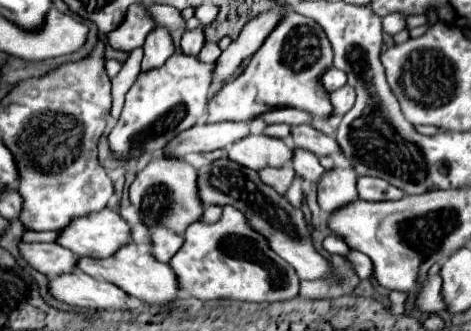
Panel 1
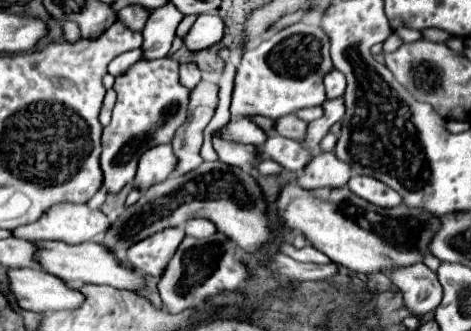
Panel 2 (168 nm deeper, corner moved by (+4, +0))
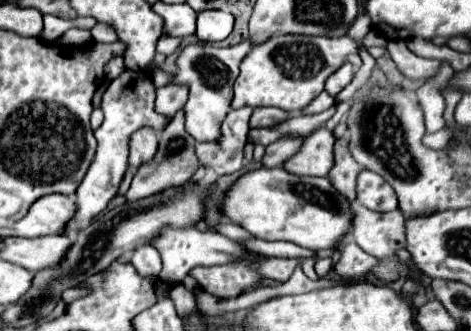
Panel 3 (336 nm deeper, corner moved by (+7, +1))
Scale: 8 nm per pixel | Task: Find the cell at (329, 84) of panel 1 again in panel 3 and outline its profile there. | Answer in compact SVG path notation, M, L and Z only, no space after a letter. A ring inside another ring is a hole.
M343 64L327 82L325 82L325 90L331 94L331 96L337 96L351 80L353 80L353 64Z

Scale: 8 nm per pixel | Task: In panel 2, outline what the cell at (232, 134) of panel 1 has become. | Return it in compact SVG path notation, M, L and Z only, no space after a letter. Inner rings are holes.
M240 117L224 125L220 131L220 137L226 141L236 141L236 143L250 143L250 145L262 145L268 137L266 133L248 117Z

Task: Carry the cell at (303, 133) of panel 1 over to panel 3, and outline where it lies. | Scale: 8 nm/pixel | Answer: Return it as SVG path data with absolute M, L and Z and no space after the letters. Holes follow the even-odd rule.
M255 108L249 124L251 124L251 128L265 128L265 126L273 126L273 124L285 120L285 116L289 116L289 114L283 112L281 108Z

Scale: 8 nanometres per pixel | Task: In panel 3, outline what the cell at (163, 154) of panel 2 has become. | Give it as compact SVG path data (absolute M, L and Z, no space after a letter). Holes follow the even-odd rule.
M139 128L133 132L129 140L129 164L139 168L141 164L149 162L157 152L157 132L153 128Z

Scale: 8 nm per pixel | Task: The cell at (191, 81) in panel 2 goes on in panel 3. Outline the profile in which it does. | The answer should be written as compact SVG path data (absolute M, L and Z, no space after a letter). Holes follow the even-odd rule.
M173 84L173 86L163 86L157 88L157 98L155 98L155 110L165 116L167 120L173 120L173 116L185 106L187 100L187 88Z

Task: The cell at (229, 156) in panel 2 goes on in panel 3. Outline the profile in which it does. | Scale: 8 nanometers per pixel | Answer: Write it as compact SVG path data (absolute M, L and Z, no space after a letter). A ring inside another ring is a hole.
M245 40L231 48L217 48L213 44L187 44L175 66L173 78L169 84L185 84L189 88L189 100L183 106L185 112L185 128L197 142L211 142L219 138L219 128L227 112L231 110L233 100L233 84L239 76L239 64L249 54L251 42Z

